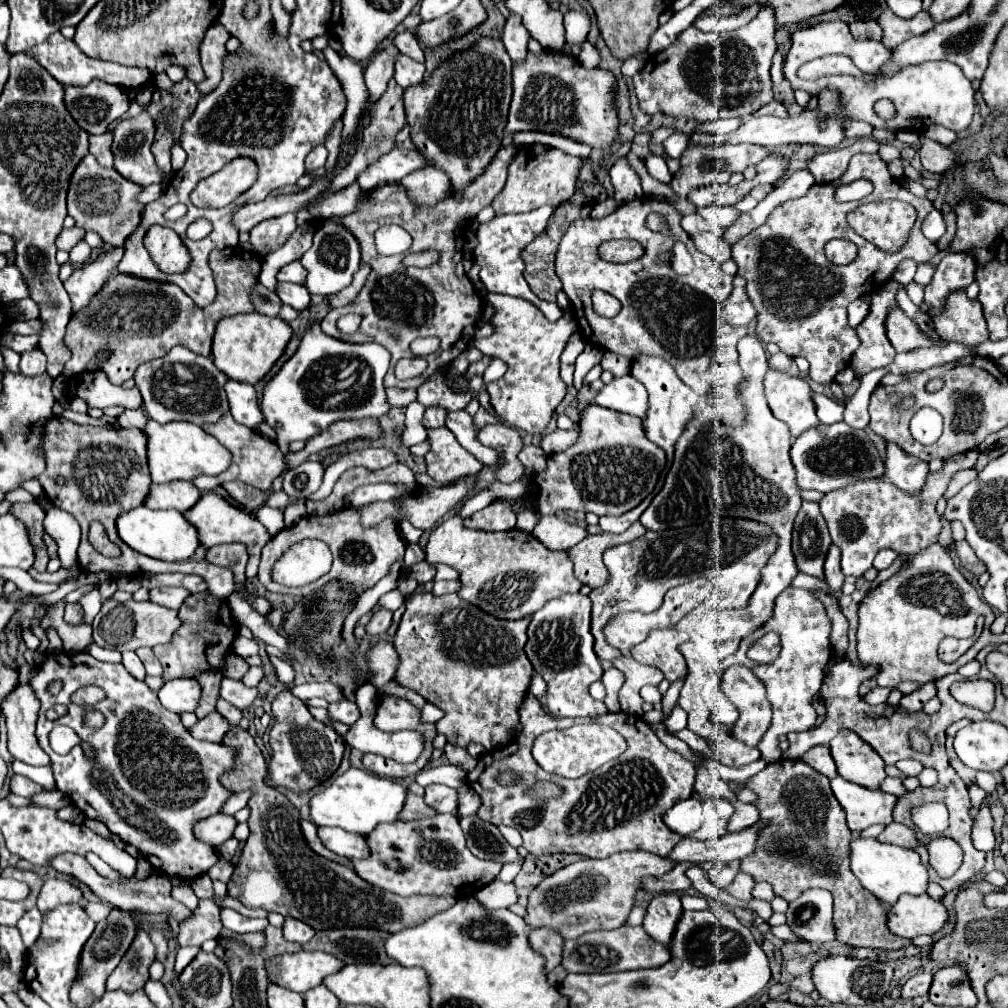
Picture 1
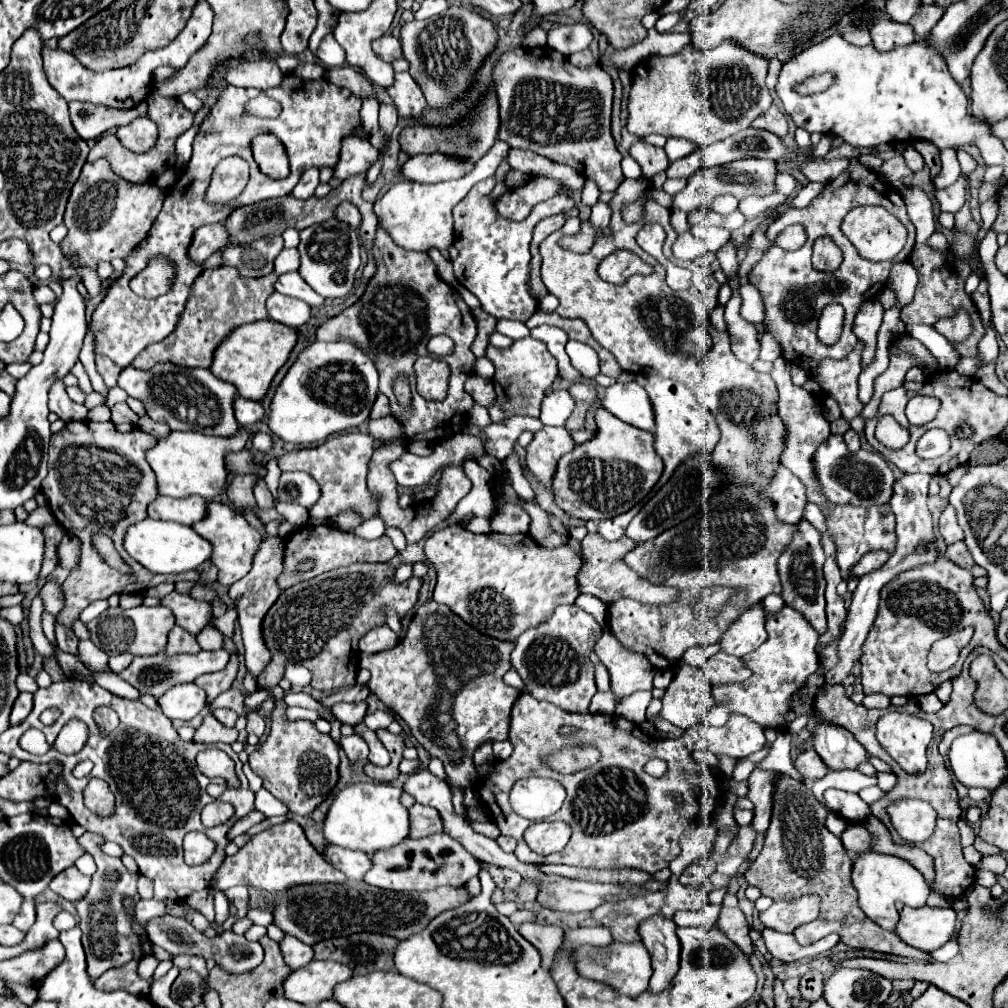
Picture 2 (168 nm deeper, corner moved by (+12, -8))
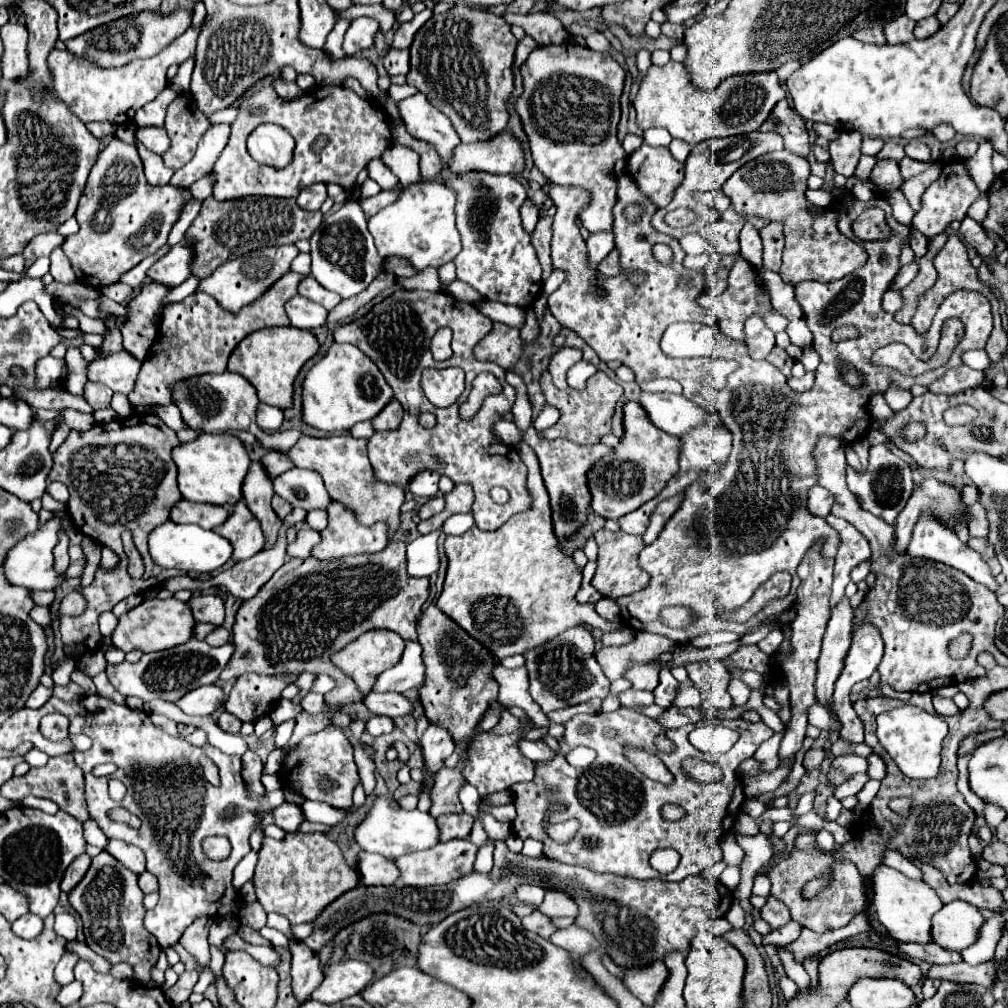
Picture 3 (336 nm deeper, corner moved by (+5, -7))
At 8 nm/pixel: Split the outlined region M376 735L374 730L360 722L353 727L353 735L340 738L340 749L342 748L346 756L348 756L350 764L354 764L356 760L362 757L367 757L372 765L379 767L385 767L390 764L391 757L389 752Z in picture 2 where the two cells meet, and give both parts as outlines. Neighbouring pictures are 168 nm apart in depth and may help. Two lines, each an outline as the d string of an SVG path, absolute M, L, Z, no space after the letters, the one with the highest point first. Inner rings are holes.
M360 722L357 726L353 727L353 735L363 737L363 740L369 748L367 758L372 765L385 767L390 764L391 757L389 756L389 752L384 748L384 744L378 740L379 738L376 736L377 734L374 730L371 730L366 724Z
M357 735L342 736L340 738L340 749L344 750L350 764L354 764L356 760L367 757L369 754L368 745L363 740L363 737Z

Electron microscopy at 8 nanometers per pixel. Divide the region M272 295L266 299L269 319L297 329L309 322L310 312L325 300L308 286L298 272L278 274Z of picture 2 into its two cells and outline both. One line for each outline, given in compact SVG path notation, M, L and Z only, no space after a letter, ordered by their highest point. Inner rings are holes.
M295 271L286 272L285 274L279 273L273 288L275 292L302 300L313 309L316 309L316 306L320 306L322 303L325 304L323 297L314 292L314 289L308 286L304 279L302 279L302 276Z
M272 291L272 295L266 299L266 309L269 319L293 329L302 327L312 320L310 312L313 312L313 308L309 304L280 292Z

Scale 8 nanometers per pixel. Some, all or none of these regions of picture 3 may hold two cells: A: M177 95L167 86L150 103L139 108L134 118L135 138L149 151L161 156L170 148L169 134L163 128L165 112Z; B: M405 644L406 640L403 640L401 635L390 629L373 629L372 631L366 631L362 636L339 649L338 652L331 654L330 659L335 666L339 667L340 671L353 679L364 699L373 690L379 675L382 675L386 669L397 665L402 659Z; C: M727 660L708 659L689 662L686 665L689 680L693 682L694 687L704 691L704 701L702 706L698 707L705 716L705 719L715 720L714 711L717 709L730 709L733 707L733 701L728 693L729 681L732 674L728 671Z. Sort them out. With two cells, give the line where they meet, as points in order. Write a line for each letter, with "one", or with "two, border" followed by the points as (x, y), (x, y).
A: two, border (135, 128), (147, 125), (160, 126), (162, 128)
B: one
C: one

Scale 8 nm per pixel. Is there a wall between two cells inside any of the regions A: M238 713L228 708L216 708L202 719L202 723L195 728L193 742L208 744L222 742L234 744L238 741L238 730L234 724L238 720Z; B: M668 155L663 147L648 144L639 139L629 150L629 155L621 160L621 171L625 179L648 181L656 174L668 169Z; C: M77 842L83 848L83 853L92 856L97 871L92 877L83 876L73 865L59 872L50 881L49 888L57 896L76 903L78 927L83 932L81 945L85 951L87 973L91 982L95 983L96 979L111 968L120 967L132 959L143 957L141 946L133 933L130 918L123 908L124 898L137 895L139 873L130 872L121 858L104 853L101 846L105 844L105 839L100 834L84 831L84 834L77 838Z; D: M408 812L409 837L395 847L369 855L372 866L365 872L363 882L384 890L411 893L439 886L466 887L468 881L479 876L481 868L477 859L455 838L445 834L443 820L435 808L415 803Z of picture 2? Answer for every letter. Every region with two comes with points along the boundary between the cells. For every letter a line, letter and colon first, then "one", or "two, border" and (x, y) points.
A: two, border (210, 713), (224, 725), (233, 727)
B: two, border (628, 155), (640, 167), (640, 171), (645, 178)
C: two, border (91, 877), (89, 888), (75, 902)
D: two, border (443, 830), (419, 838), (409, 837)

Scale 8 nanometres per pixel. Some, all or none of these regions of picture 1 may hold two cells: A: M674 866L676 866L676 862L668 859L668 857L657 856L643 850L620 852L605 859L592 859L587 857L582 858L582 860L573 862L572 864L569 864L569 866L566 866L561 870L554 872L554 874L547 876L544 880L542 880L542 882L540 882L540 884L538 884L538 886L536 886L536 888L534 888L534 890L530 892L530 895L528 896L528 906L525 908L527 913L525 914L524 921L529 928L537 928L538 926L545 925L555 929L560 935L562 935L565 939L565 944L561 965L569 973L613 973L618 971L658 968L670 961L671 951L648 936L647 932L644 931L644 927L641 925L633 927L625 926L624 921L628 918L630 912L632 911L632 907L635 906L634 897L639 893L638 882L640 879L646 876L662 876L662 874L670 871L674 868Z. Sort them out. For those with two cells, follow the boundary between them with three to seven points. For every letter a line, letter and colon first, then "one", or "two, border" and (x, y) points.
A: two, border (623, 925), (612, 929), (588, 931), (575, 938), (565, 939)

